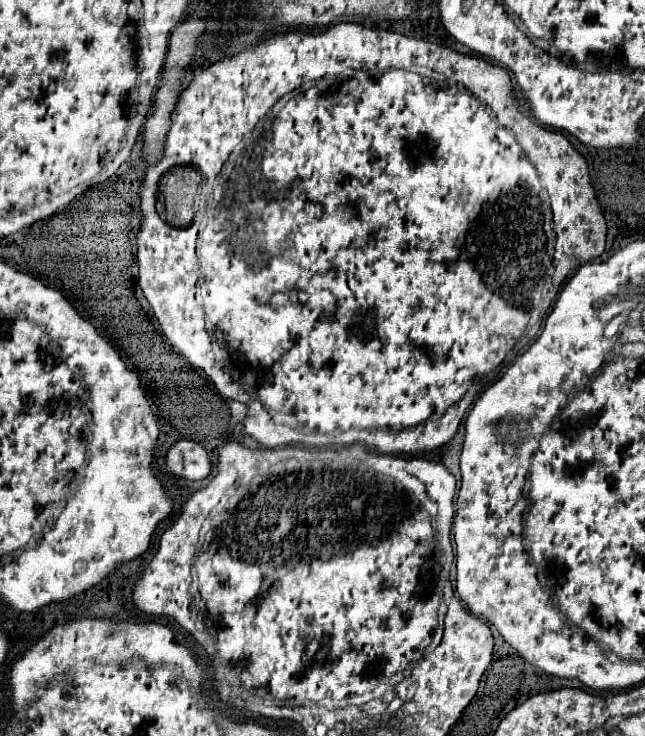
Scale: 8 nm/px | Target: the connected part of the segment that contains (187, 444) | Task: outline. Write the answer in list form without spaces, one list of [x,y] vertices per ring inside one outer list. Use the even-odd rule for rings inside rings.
[[[177,441],[165,457],[167,471],[171,475],[199,481],[211,473],[211,463],[207,451],[193,441]]]

